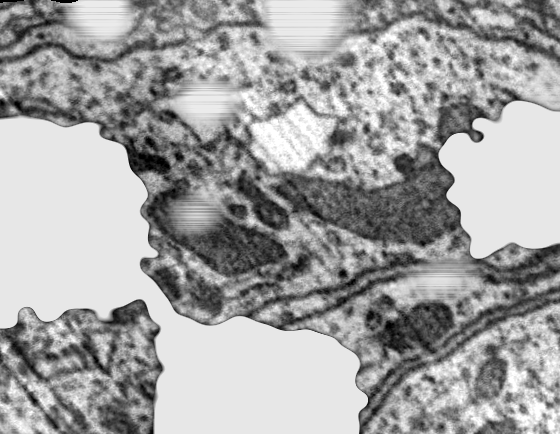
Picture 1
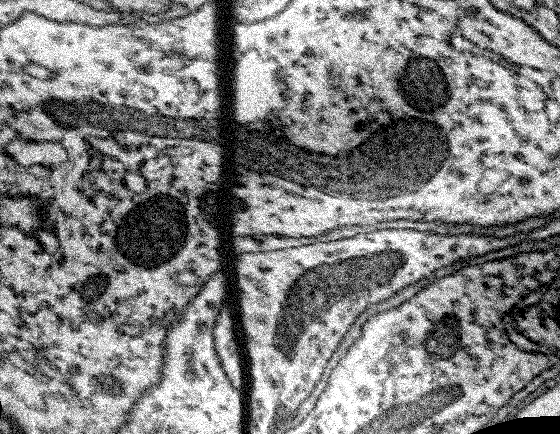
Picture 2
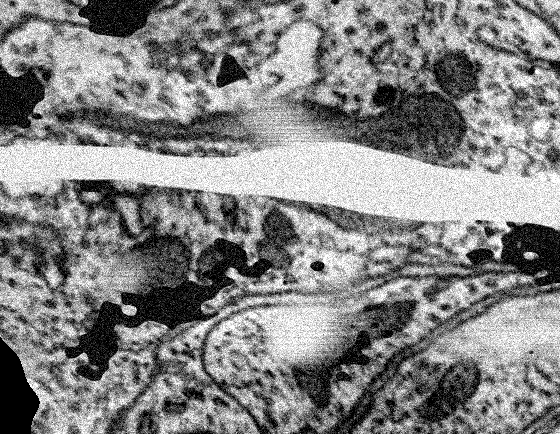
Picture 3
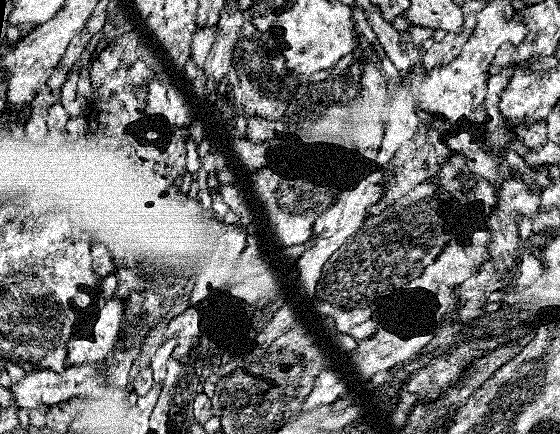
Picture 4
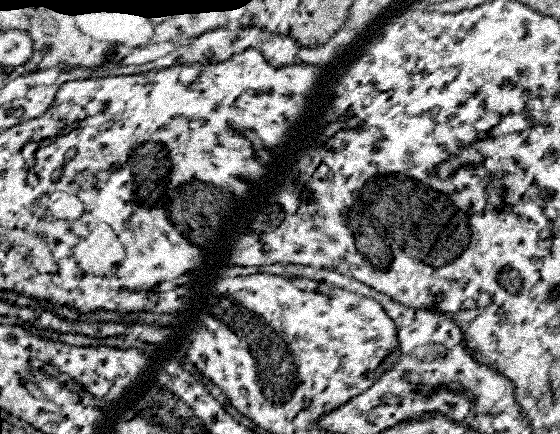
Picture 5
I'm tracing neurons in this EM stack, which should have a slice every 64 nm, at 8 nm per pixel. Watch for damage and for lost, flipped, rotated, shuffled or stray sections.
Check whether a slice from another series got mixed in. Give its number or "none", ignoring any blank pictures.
4

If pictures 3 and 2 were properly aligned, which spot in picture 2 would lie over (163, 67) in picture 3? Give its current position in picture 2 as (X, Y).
(183, 74)

